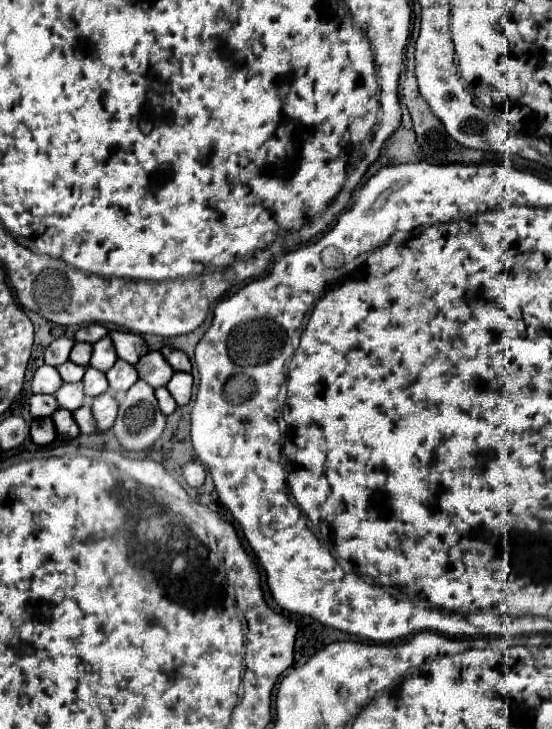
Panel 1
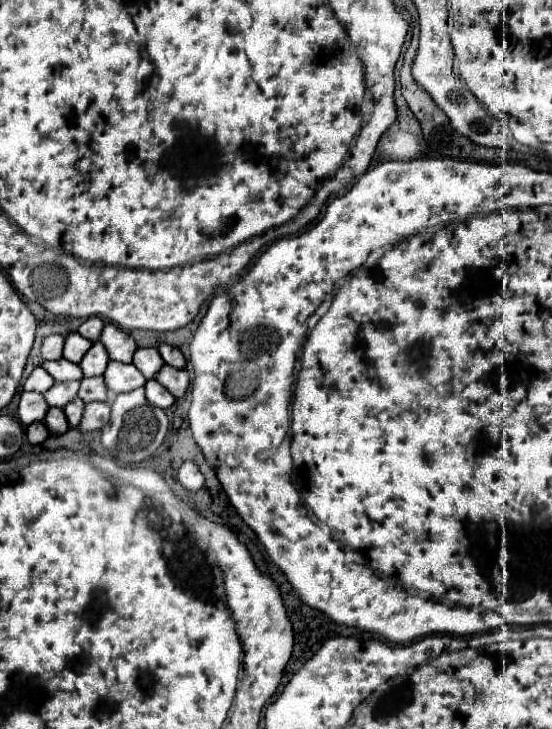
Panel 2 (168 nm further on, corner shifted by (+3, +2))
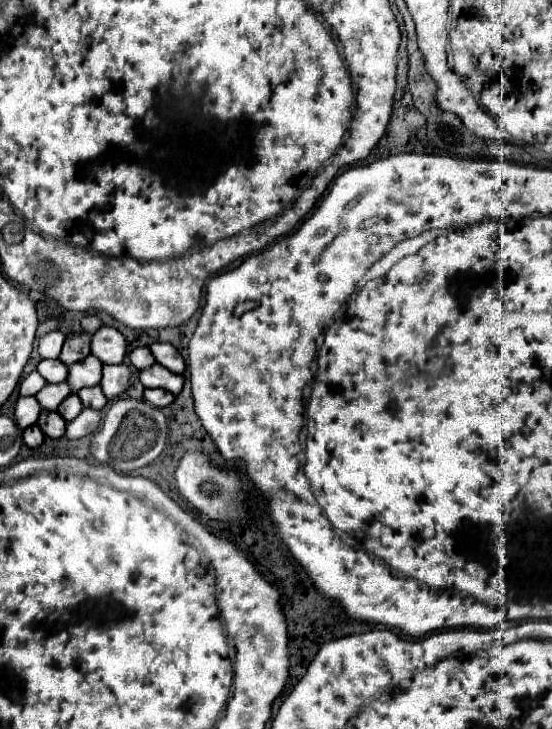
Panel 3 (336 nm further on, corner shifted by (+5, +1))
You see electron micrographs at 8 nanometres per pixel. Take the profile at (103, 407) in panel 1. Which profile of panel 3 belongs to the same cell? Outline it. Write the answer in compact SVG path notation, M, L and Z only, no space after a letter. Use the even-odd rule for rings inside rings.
M85 408L75 420L71 420L67 424L67 432L65 436L67 438L83 438L83 436L89 436L93 434L101 424L101 412L97 410L91 410L91 408Z

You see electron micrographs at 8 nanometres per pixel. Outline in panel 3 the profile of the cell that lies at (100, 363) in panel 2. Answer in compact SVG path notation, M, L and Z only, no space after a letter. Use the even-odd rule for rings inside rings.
M89 354L85 360L69 366L67 384L71 386L73 392L79 392L81 388L87 386L97 386L101 382L101 368L103 364L99 364L99 360L95 360L95 356Z

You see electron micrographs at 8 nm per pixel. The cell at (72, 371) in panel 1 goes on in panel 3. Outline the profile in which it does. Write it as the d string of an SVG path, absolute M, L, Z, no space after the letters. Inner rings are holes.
M41 360L37 364L37 372L47 382L65 382L67 380L67 366L61 360Z

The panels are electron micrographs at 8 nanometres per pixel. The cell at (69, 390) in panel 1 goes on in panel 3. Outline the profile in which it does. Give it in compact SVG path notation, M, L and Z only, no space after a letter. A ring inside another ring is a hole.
M65 382L59 384L45 384L39 392L37 392L37 402L41 404L43 410L57 410L57 406L71 394L71 388Z

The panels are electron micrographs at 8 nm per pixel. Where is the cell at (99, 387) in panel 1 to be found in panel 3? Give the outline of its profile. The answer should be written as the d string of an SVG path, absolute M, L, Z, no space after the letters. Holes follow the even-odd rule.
M91 386L91 388L83 388L77 392L77 396L81 398L85 408L93 408L93 410L103 410L107 404L105 394L101 392L99 386Z

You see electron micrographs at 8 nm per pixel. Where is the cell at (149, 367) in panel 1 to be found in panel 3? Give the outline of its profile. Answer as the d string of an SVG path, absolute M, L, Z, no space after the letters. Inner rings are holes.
M143 346L143 348L135 348L135 350L131 350L131 354L129 354L129 362L131 362L137 370L143 370L143 368L151 366L151 364L155 362L155 358L151 356L151 350L149 350L147 346Z

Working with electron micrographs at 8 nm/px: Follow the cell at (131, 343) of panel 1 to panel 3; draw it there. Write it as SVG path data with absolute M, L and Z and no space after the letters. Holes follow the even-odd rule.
M99 328L91 338L91 354L97 356L103 364L121 364L127 352L125 338L115 328Z

